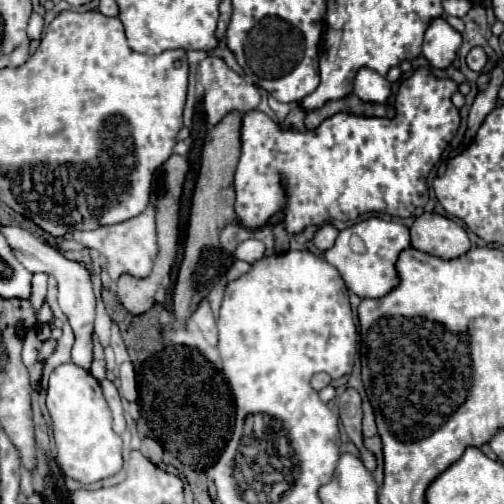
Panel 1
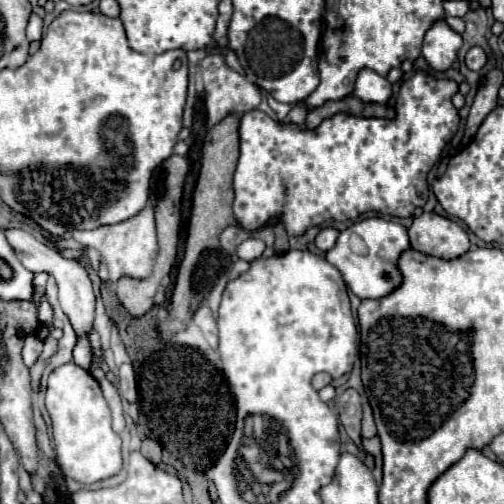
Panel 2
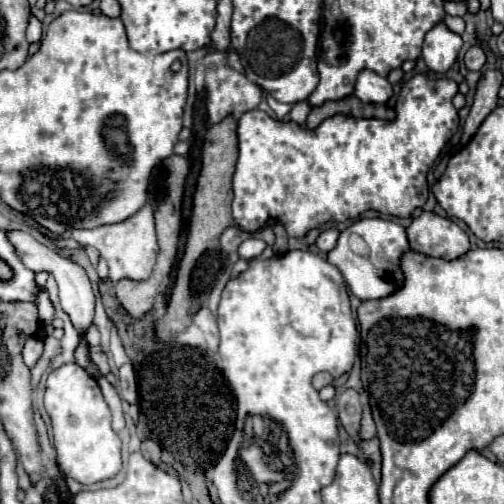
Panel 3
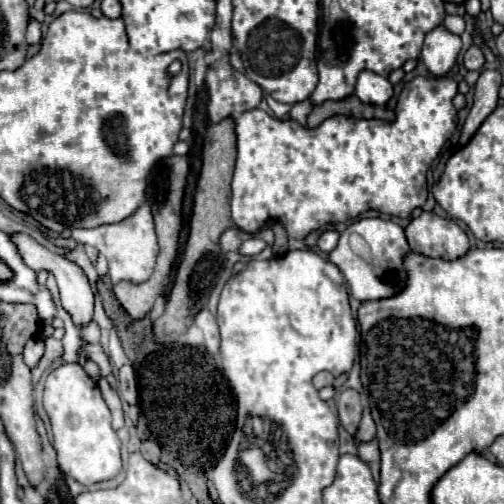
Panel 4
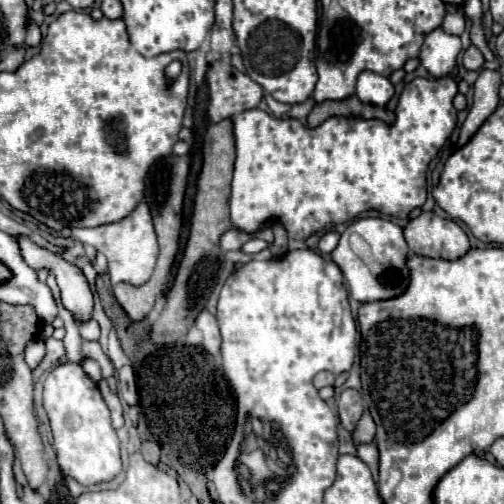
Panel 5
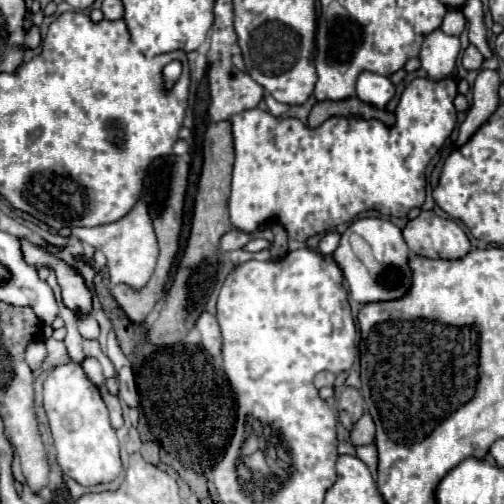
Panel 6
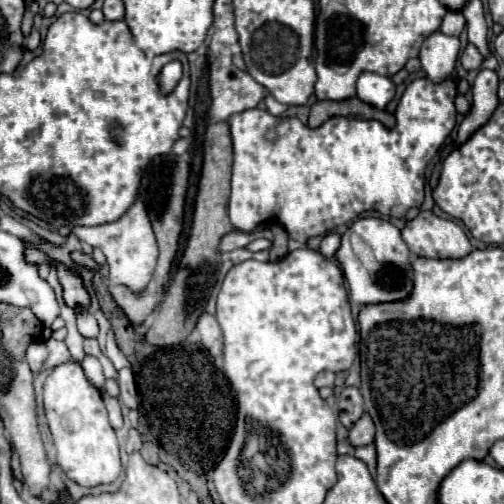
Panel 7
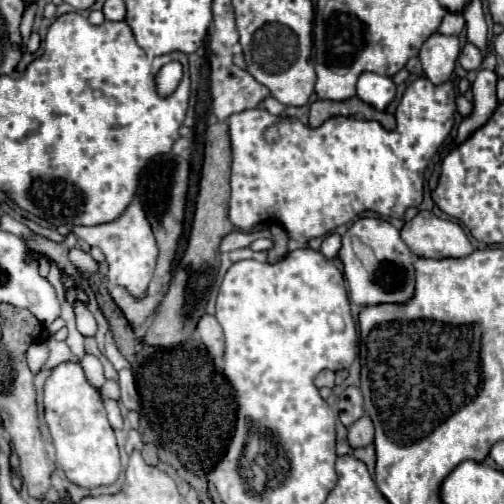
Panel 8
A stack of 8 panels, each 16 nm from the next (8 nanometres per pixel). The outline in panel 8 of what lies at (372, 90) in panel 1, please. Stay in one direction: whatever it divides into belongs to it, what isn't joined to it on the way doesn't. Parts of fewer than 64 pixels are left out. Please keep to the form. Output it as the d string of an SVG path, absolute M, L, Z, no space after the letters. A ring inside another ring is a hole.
M364 72L358 78L358 98L376 110L384 110L396 96L396 84L390 76Z

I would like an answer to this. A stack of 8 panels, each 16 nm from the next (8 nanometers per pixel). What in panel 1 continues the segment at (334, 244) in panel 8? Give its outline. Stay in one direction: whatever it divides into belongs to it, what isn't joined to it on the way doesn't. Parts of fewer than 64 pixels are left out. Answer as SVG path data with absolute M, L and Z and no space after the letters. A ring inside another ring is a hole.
M322 226L316 236L314 236L314 246L320 250L320 252L326 252L328 248L332 248L334 240L338 236L338 230L334 226Z

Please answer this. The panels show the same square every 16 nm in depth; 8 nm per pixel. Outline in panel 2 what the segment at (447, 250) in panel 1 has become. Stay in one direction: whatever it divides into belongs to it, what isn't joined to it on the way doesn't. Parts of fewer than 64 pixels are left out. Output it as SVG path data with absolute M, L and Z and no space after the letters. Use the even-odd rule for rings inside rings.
M424 212L422 216L414 218L412 226L408 228L408 236L410 248L444 260L454 260L466 254L470 248L468 234L450 218L434 212Z

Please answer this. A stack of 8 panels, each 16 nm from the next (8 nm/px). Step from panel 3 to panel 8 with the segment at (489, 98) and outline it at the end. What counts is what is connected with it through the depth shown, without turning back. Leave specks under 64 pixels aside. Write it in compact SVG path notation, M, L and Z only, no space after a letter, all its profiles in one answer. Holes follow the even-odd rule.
M480 70L474 84L474 112L468 116L462 124L459 125L455 142L457 145L462 144L476 128L480 128L496 110L498 100L496 100L496 74L490 70Z

